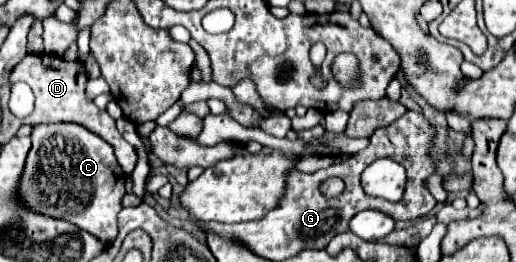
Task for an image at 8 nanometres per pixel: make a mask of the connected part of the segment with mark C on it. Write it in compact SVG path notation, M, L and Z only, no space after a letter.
M42 123L32 127L30 137L32 137L32 149L28 153L28 161L20 185L22 201L30 205L30 209L36 209L38 213L46 213L50 217L58 217L78 225L80 229L86 229L106 245L114 241L118 233L116 215L120 213L122 197L126 195L124 189L126 177L114 157L112 145L78 123Z

